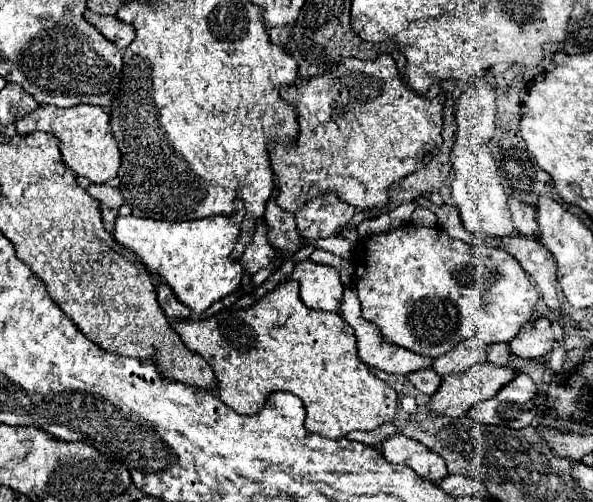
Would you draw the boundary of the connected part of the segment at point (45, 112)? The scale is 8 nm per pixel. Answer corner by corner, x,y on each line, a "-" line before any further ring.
38,106
34,112
28,112
22,120
16,122
18,134
32,132
48,132
60,140
62,162
76,172
76,176
84,176
94,184
104,184
110,178
118,176
120,168
120,150
110,132
110,116
100,106

